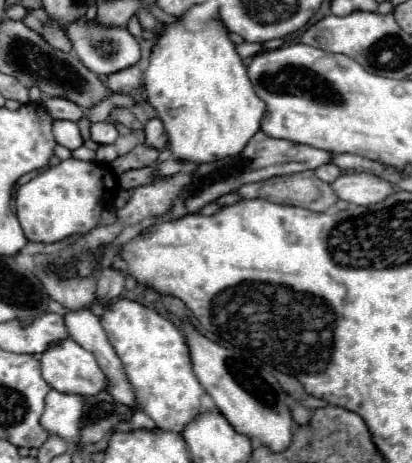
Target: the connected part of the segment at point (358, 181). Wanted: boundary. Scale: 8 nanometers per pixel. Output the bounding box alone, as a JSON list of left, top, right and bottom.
[334,172,396,204]

